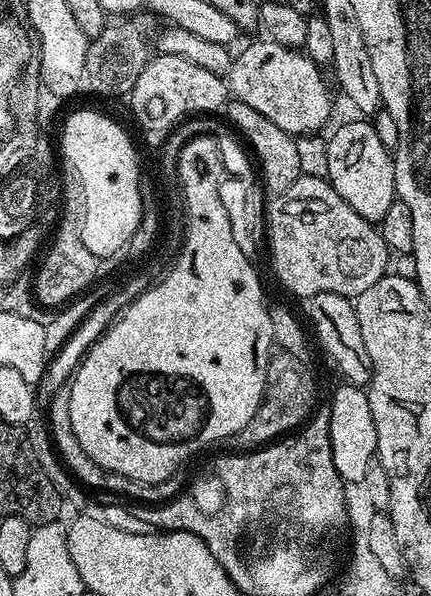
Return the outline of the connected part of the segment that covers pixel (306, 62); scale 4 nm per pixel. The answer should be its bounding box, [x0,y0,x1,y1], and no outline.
[228,39,330,135]

